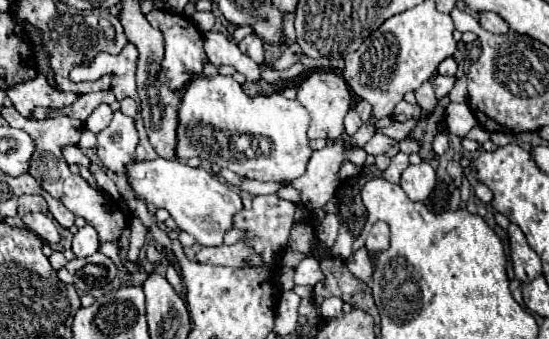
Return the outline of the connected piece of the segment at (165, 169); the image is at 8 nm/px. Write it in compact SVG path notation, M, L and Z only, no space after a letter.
M133 160L127 164L127 178L137 196L149 204L153 202L155 208L165 208L177 222L179 230L195 236L201 246L221 246L223 234L231 230L233 214L243 208L237 190L229 188L207 170L191 168L181 160Z

